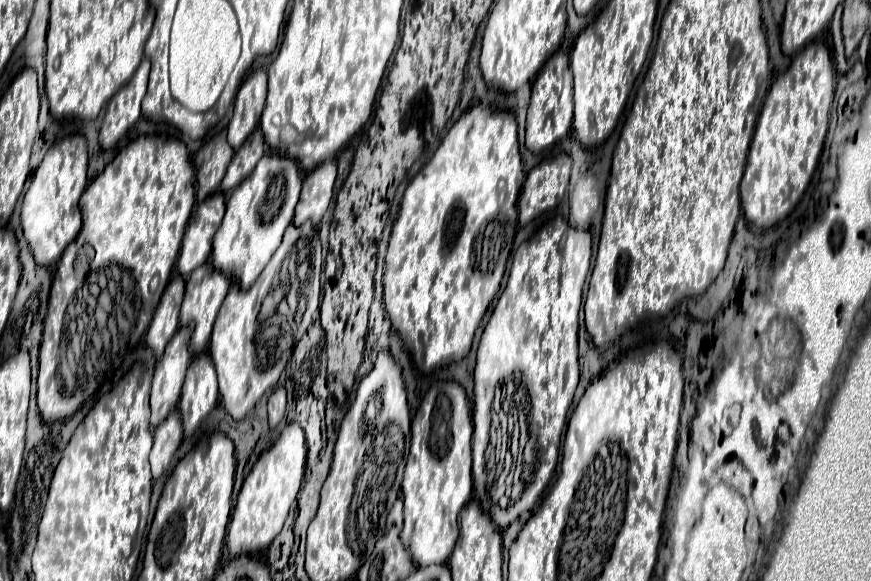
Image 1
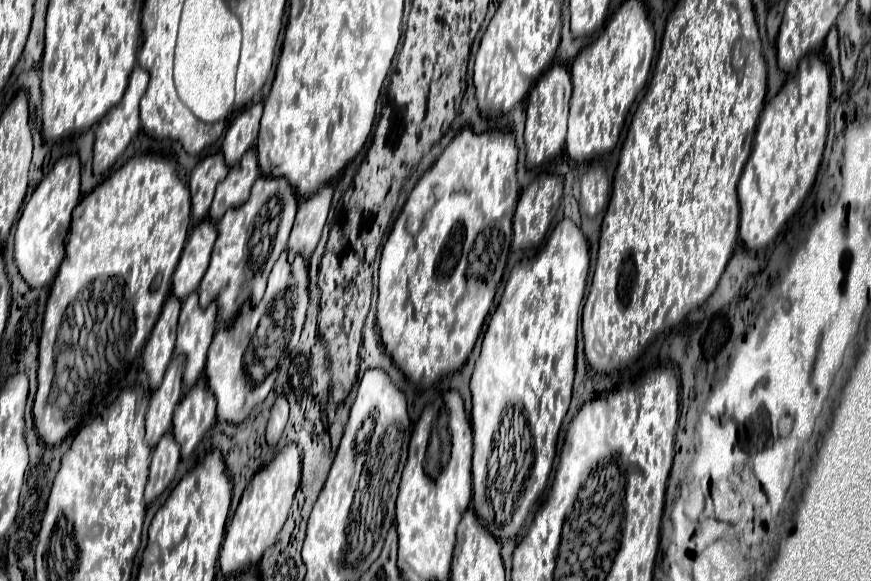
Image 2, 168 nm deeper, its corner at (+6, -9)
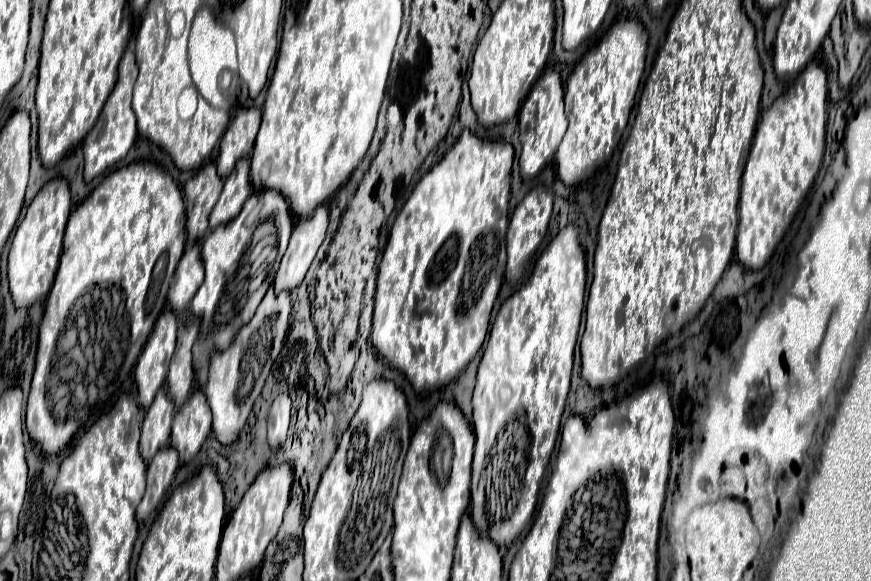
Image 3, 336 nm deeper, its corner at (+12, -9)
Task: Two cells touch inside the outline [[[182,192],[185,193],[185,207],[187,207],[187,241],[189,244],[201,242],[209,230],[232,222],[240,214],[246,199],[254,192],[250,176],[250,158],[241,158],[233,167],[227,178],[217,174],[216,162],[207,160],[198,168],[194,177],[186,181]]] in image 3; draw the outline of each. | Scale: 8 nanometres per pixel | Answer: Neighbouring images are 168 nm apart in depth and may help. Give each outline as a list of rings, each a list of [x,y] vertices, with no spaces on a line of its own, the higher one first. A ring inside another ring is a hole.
[[[241,158],[237,161],[231,174],[223,180],[223,189],[219,199],[208,217],[210,230],[232,222],[232,219],[240,214],[251,192],[255,191],[250,176],[250,158]]]
[[[207,160],[184,184],[181,188],[187,207],[186,236],[189,244],[195,244],[210,230],[208,217],[219,199],[224,180],[217,174],[216,162]]]

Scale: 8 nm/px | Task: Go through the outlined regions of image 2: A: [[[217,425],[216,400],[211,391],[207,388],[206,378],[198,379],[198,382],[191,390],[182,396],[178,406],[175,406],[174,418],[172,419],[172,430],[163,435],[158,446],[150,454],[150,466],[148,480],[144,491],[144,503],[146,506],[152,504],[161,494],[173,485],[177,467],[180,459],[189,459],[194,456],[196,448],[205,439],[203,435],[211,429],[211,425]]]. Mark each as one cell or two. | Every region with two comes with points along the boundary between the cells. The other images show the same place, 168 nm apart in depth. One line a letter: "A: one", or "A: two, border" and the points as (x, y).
A: two, border (171, 432), (179, 446), (180, 458)

